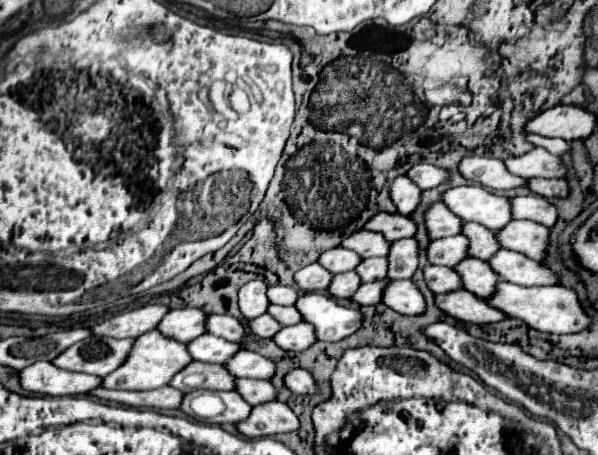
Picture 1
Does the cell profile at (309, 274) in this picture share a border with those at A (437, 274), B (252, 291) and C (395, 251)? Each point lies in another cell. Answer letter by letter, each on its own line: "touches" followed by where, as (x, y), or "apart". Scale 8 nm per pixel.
A: apart
B: apart
C: apart

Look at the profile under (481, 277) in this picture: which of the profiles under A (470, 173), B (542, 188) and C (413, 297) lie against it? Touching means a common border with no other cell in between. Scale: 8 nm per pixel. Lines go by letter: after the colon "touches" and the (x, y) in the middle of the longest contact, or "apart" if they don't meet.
A: apart
B: apart
C: apart

